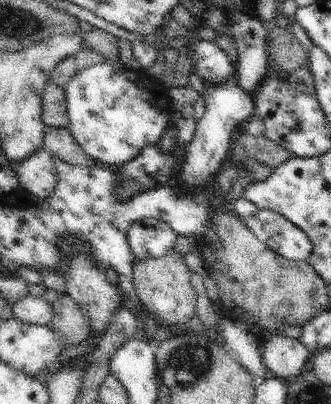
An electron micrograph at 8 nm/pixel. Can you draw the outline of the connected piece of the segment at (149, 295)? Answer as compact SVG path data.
M174 250L158 258L136 259L133 268L133 283L140 304L171 324L186 324L194 314L197 314L197 294L190 283L191 275L192 272L185 263L185 257Z

